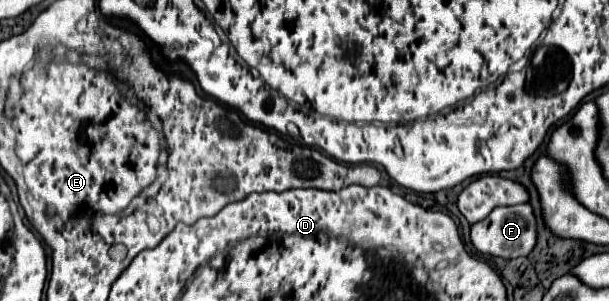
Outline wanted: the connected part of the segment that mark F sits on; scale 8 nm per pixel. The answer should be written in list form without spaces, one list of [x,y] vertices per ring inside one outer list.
[[[512,205],[512,207],[496,207],[488,219],[472,225],[472,243],[484,255],[494,255],[502,259],[516,259],[526,257],[538,239],[538,225],[536,215],[530,205]]]

